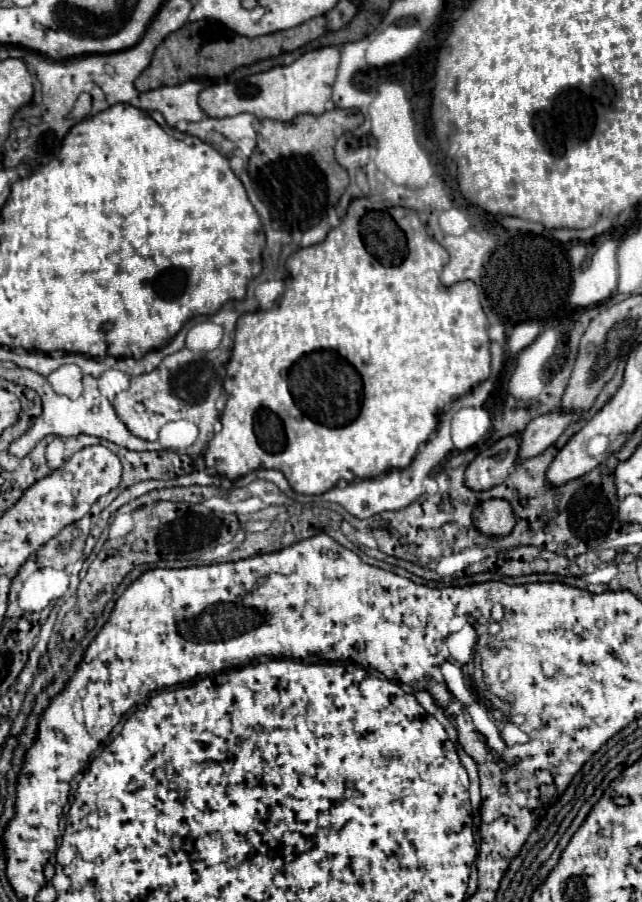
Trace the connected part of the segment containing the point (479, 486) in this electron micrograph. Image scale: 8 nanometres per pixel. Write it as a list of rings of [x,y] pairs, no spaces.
[[[507,436],[477,454],[465,470],[467,486],[471,486],[471,490],[489,490],[491,486],[499,486],[515,466],[517,450],[519,436]]]

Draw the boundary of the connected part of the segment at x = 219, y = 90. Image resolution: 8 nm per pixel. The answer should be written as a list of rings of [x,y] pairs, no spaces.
[[[327,46],[305,52],[289,66],[277,66],[261,74],[249,76],[247,82],[211,84],[199,94],[199,106],[211,118],[227,118],[241,112],[249,112],[257,118],[271,118],[279,122],[291,122],[299,114],[323,114],[331,100],[331,88],[339,68],[339,48]]]

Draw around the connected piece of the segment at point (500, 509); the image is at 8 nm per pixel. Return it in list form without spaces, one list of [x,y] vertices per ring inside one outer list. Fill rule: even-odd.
[[[487,500],[487,502],[481,502],[473,510],[473,522],[481,534],[485,534],[489,538],[501,538],[513,530],[515,516],[513,516],[509,502]]]

